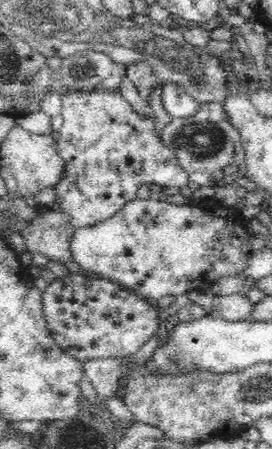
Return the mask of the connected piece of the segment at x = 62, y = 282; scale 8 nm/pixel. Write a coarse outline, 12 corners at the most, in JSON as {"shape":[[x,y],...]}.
{"shape":[[100,277],[43,288],[55,340],[80,360],[129,356],[155,302]]}

